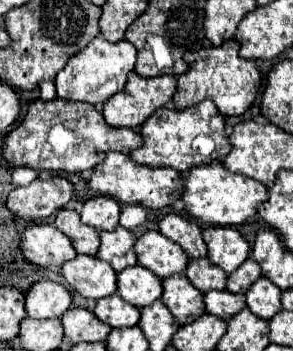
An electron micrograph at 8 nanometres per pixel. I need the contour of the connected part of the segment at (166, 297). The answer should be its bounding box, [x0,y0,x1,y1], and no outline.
[162,273,204,325]

